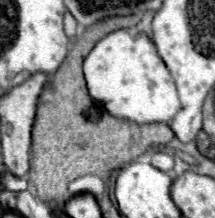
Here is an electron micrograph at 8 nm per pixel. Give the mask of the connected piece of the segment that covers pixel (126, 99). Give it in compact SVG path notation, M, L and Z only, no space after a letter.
M120 28L106 34L84 58L82 68L90 96L116 118L132 120L136 124L152 124L168 122L180 110L170 70L158 56L154 42L144 32L132 36L128 30Z

